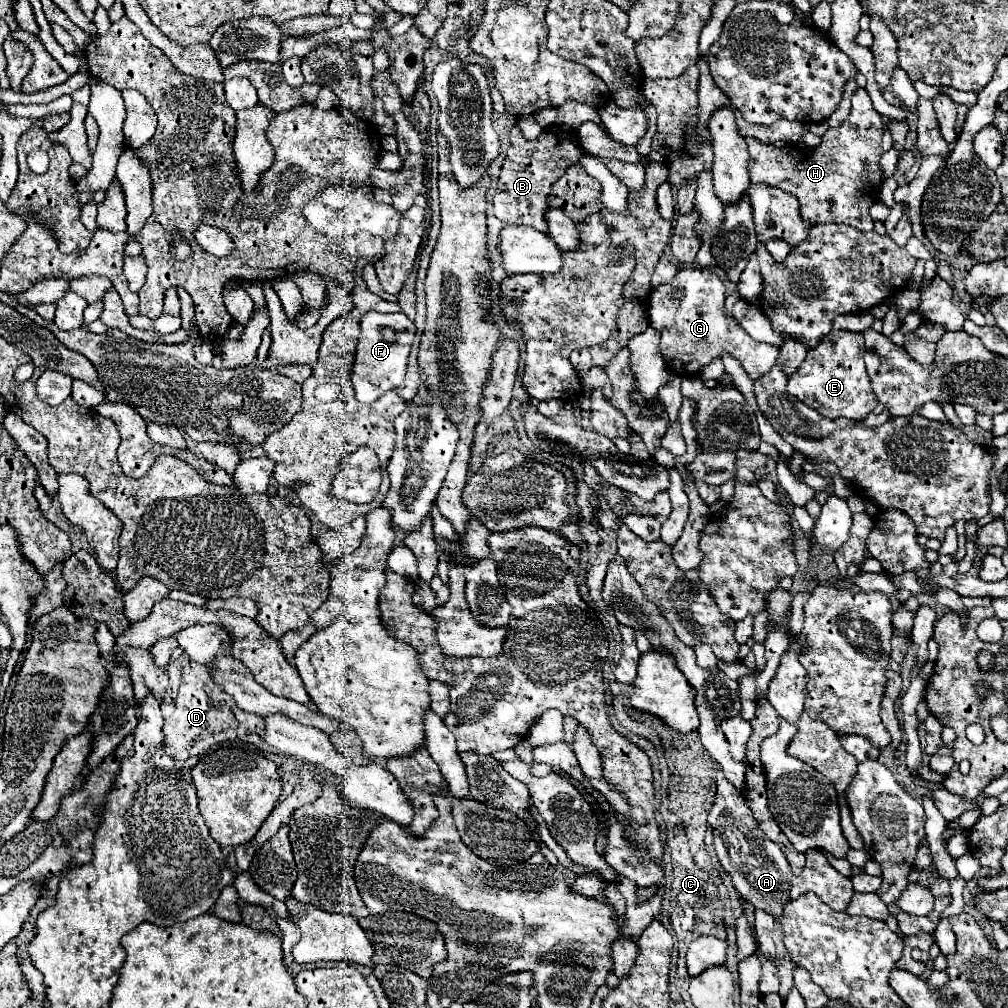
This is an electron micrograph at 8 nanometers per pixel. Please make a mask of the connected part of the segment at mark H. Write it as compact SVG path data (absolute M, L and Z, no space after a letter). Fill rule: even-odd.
M866 89L852 95L852 113L836 127L828 129L820 147L792 151L788 147L764 145L754 137L746 137L750 153L752 183L768 183L792 193L800 201L800 217L808 223L846 223L860 231L872 231L874 221L868 207L878 201L882 173L878 159L882 151L884 123L872 107Z

